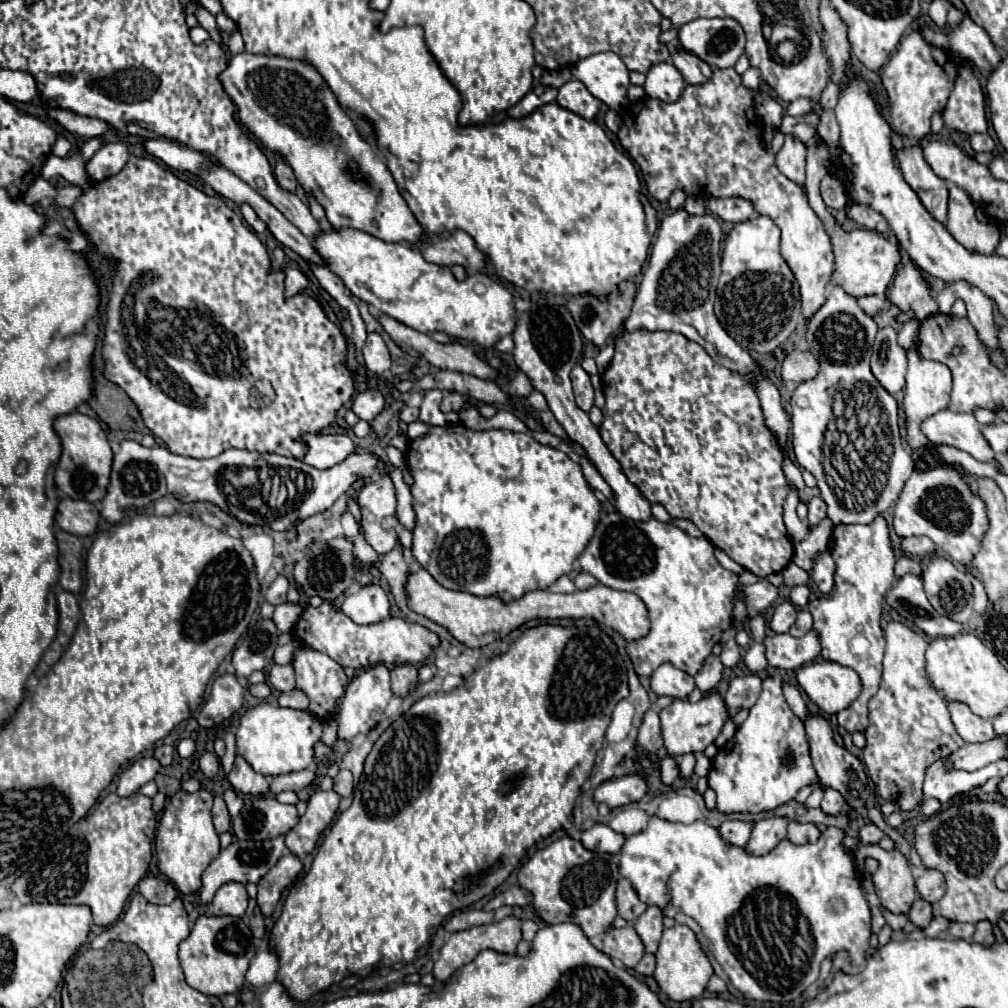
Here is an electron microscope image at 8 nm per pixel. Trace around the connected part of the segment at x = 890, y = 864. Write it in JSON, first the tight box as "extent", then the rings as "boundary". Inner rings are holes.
{"extent":[854,843,917,913],"boundary":[[[860,843],[854,854],[864,858],[875,857],[879,861],[873,883],[881,905],[891,913],[909,913],[913,901],[917,899],[917,889],[909,861],[901,855],[901,851],[885,851],[878,844]]]}

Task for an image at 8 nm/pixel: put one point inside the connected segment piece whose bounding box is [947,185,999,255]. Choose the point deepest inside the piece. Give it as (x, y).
(961, 221)

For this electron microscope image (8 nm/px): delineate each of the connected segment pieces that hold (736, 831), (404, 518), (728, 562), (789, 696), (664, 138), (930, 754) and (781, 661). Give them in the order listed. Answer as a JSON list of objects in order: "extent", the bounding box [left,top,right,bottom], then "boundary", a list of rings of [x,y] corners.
[{"extent":[719,819,753,847],"boundary":[[[739,819],[725,821],[719,827],[723,839],[727,843],[731,843],[731,845],[737,845],[737,847],[745,847],[747,845],[747,841],[751,837],[751,829],[753,829],[751,821],[739,821]]]},{"extent":[387,465,415,531],"boundary":[[[389,465],[387,475],[393,479],[393,485],[395,485],[395,491],[397,491],[397,517],[399,517],[399,521],[401,521],[401,525],[405,529],[413,531],[413,527],[415,527],[415,511],[413,511],[413,505],[411,505],[411,489],[405,485],[399,469]]]},{"extent":[714,548,744,574],"boundary":[[[715,548],[714,555],[717,561],[727,570],[735,574],[740,574],[744,571],[744,569],[735,561],[733,561],[726,553],[722,550]]]},{"extent":[783,683,809,719],"boundary":[[[783,683],[783,695],[785,695],[785,701],[787,701],[787,705],[791,707],[791,711],[793,711],[799,719],[807,719],[809,709],[807,709],[807,703],[805,703],[805,699],[801,697],[799,689],[797,689],[795,685],[791,685],[791,683]]]},{"extent":[617,67,833,317],"boundary":[[[735,67],[713,69],[713,75],[707,83],[687,85],[683,95],[675,103],[663,103],[659,99],[643,97],[623,107],[623,125],[619,127],[617,137],[623,149],[629,153],[629,157],[635,163],[639,163],[647,191],[659,203],[667,203],[671,193],[675,189],[681,189],[685,195],[697,195],[697,197],[711,195],[711,197],[751,199],[755,211],[771,217],[775,225],[781,229],[781,257],[787,261],[801,287],[803,315],[811,317],[823,305],[827,283],[833,273],[831,241],[823,229],[821,219],[809,207],[805,191],[797,183],[791,183],[775,167],[775,155],[765,149],[753,97],[755,91],[747,89],[741,83],[741,75],[735,71]]]},{"extent":[863,621,965,811],"boundary":[[[891,621],[885,629],[885,641],[887,641],[887,645],[885,645],[885,659],[883,659],[883,679],[881,679],[879,691],[869,699],[869,725],[865,729],[867,745],[863,747],[863,761],[869,771],[869,777],[873,779],[875,787],[877,787],[877,795],[885,801],[899,805],[899,809],[903,809],[903,811],[913,811],[923,801],[921,787],[923,787],[923,779],[925,779],[925,769],[935,759],[945,757],[945,755],[953,753],[955,749],[963,747],[965,741],[957,735],[957,731],[949,719],[947,703],[943,701],[939,691],[935,691],[935,687],[931,687],[931,683],[927,679],[925,649],[929,643],[925,641],[925,637],[915,633],[905,623]]]},{"extent":[763,629,821,669],"boundary":[[[811,629],[803,637],[791,637],[789,633],[771,633],[763,639],[769,665],[779,669],[797,669],[819,657],[821,643],[819,633]]]}]

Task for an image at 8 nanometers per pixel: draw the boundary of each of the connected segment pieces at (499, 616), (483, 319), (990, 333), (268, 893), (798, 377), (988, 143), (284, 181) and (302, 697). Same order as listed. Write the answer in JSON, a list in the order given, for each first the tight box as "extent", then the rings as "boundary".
[{"extent":[405,569,649,647],"boundary":[[[421,569],[409,575],[405,591],[413,611],[447,627],[451,635],[467,647],[485,647],[497,639],[507,637],[511,631],[519,629],[531,619],[595,619],[597,623],[617,631],[625,641],[637,641],[649,633],[649,619],[643,601],[635,593],[615,591],[605,585],[595,585],[587,591],[575,591],[569,595],[553,593],[549,589],[529,591],[521,599],[503,603],[499,597],[475,597],[471,593],[445,589],[429,575],[429,571]]]},{"extent":[313,229,517,349],"boundary":[[[331,229],[329,233],[321,233],[317,239],[313,239],[313,247],[325,259],[329,269],[343,279],[345,287],[353,295],[357,295],[359,299],[367,301],[375,309],[387,313],[389,317],[393,317],[421,333],[441,331],[457,341],[471,341],[481,349],[489,349],[501,337],[511,335],[515,331],[517,311],[515,311],[513,295],[500,282],[483,275],[483,273],[471,275],[465,281],[457,281],[449,267],[439,267],[435,263],[425,261],[417,249],[403,245],[403,243],[385,243],[385,241],[381,241],[369,233],[357,231],[357,229],[339,229],[339,231]]]},{"extent":[937,281,1007,369],"boundary":[[[957,281],[953,285],[947,285],[937,295],[939,311],[941,313],[949,313],[953,301],[959,299],[959,297],[967,303],[969,323],[975,327],[977,337],[983,343],[983,347],[987,347],[991,363],[995,367],[999,367],[999,369],[1007,367],[1007,357],[999,349],[999,343],[997,343],[997,325],[995,325],[995,319],[993,319],[995,303],[983,291],[979,291],[977,287],[973,287],[973,285],[965,283],[965,281]]]},{"extent":[257,853,303,915],"boundary":[[[289,853],[289,855],[283,855],[267,875],[263,875],[263,879],[257,883],[257,887],[259,887],[257,903],[263,911],[263,915],[273,913],[277,901],[281,899],[283,889],[287,889],[301,871],[303,871],[303,865],[301,865],[299,857]]]},{"extent":[781,351,819,383],"boundary":[[[793,351],[781,363],[781,379],[783,383],[799,383],[805,379],[813,379],[817,375],[819,361],[811,355],[811,351]]]},{"extent":[971,133,995,153],"boundary":[[[975,133],[975,135],[971,135],[971,147],[973,147],[975,153],[993,151],[995,149],[995,141],[987,133]]]},{"extent":[275,157,297,193],"boundary":[[[277,157],[277,167],[275,167],[275,177],[277,177],[277,183],[285,189],[285,191],[289,191],[289,193],[295,193],[295,187],[297,187],[297,179],[295,179],[295,175],[293,175],[293,171],[291,171],[291,167],[281,159],[281,157]]]},{"extent":[279,689,309,709],"boundary":[[[293,689],[289,693],[281,693],[279,705],[281,707],[291,707],[291,709],[307,709],[309,707],[309,699],[307,699],[307,695],[303,691]]]}]

